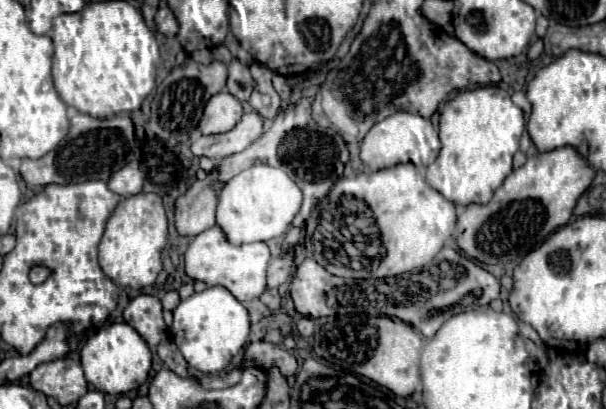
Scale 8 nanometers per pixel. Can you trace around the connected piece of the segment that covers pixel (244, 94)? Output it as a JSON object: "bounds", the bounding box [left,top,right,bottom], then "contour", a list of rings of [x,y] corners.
{"bounds":[227,59,255,101],"contour":[[[239,59],[229,63],[229,77],[227,77],[227,91],[235,95],[239,101],[249,101],[255,89],[255,79],[249,73],[249,67],[243,65]]]}

